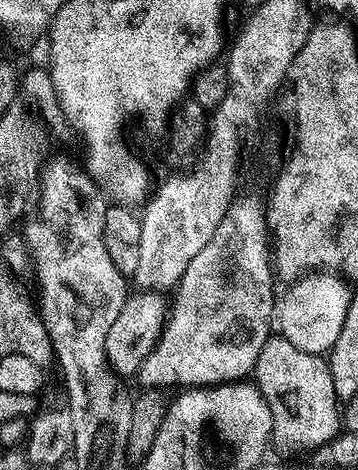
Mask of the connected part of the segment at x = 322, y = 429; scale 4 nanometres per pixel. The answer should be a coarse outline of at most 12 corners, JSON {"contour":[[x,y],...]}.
{"contour":[[269,335],[254,383],[270,440],[312,454],[342,420],[328,362]]}

